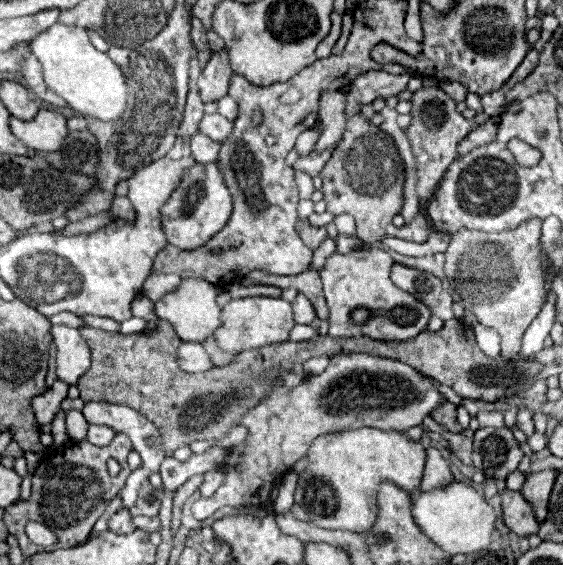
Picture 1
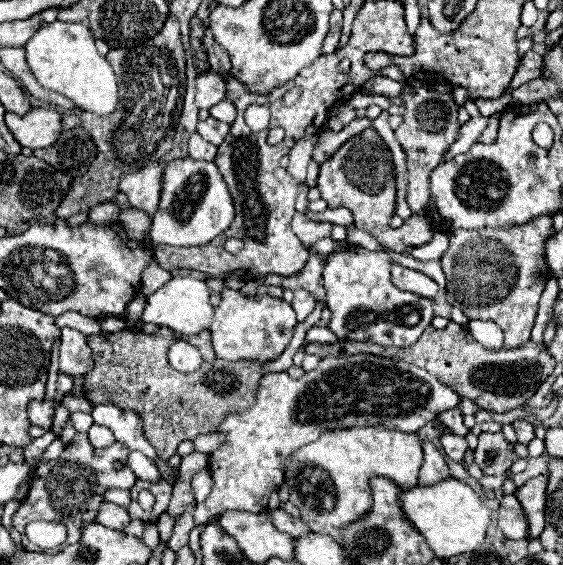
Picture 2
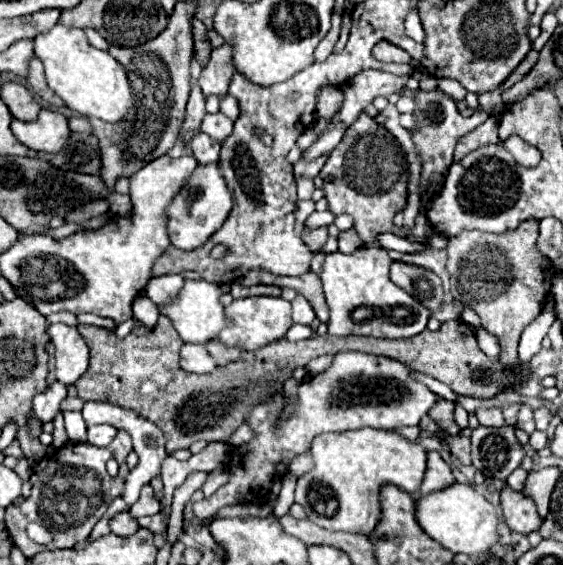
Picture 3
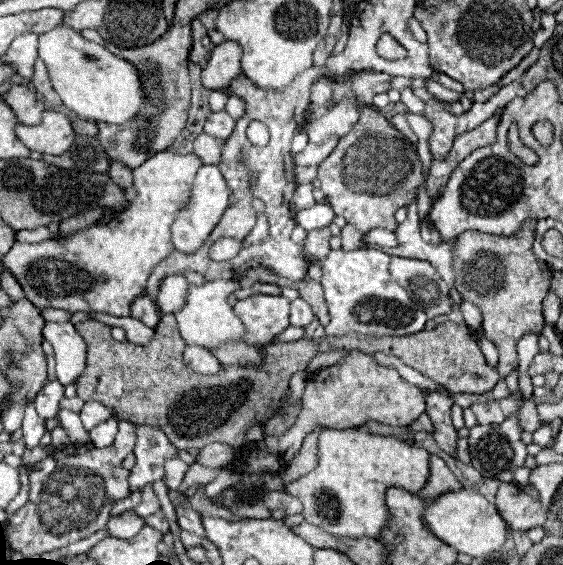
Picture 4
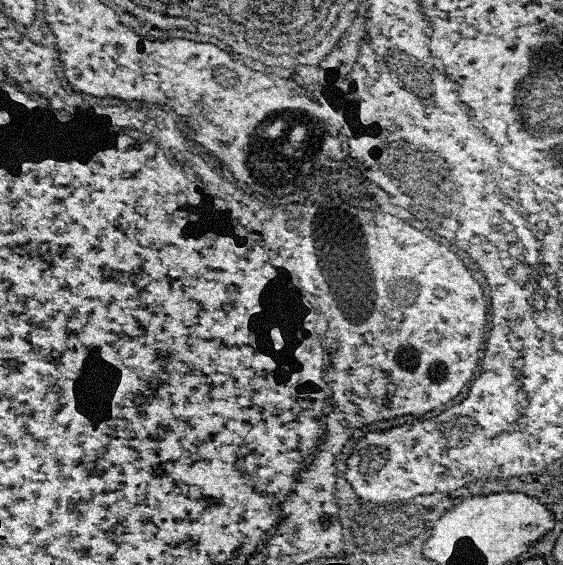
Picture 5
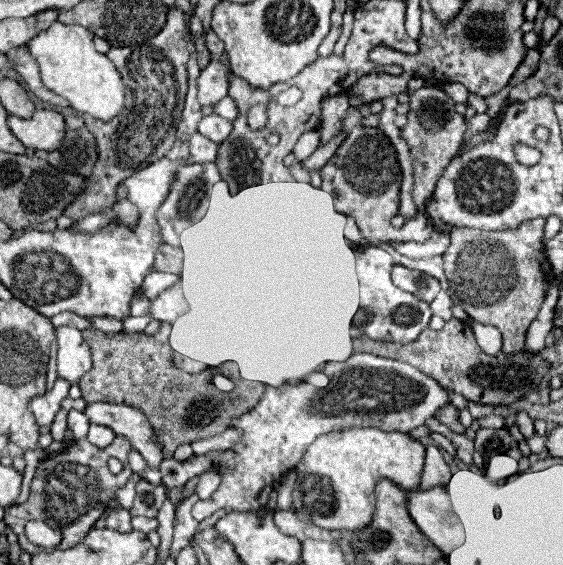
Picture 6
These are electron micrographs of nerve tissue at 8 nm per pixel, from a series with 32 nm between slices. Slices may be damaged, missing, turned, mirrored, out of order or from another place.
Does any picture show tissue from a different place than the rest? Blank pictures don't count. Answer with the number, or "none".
5

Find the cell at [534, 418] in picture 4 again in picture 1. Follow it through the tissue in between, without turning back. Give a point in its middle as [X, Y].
[525, 421]

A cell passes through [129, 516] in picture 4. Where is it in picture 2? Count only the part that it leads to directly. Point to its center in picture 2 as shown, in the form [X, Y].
[110, 515]

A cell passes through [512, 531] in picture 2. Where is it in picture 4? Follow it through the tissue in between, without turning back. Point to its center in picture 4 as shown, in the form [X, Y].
[521, 513]

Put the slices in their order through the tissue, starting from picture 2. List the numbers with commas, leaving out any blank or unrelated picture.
2, 6, 1, 3, 4

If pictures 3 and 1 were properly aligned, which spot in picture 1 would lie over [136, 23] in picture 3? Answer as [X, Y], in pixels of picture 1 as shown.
[136, 23]

